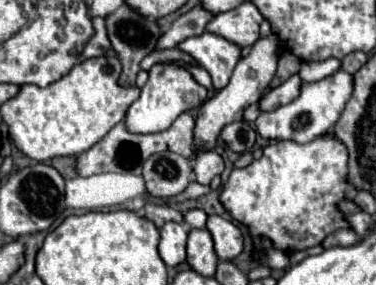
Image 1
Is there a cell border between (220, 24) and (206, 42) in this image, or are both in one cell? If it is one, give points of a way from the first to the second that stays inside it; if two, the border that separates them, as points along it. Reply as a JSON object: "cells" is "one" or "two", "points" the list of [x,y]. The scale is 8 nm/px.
{"cells":"two","points":[[206,30],[209,33],[215,33],[215,35],[224,37],[227,41],[231,41],[231,43],[235,43],[236,46],[241,48]]}

